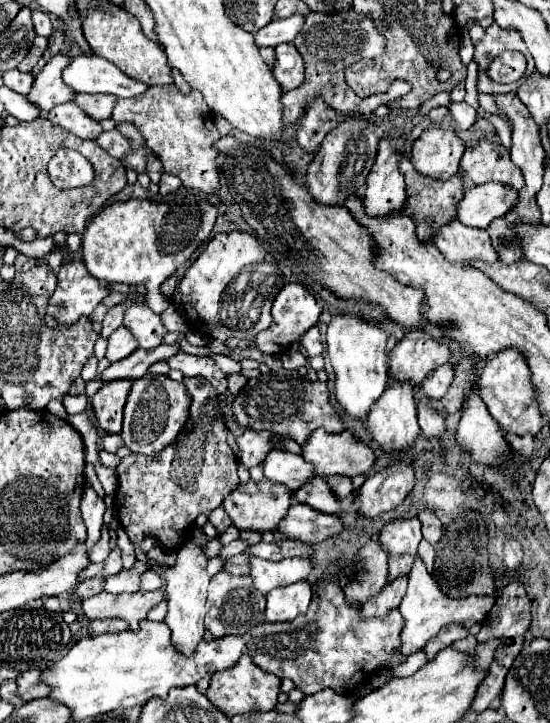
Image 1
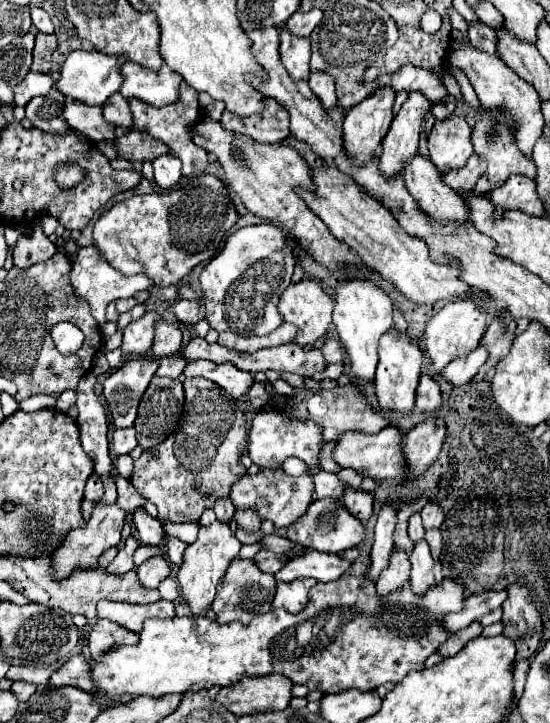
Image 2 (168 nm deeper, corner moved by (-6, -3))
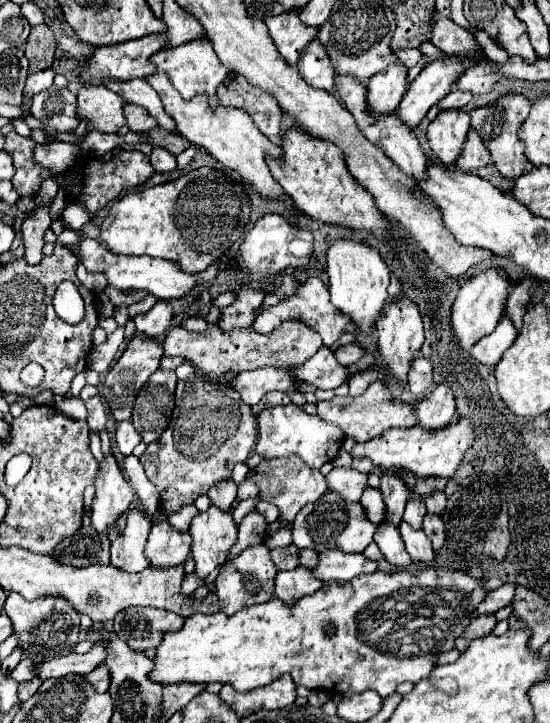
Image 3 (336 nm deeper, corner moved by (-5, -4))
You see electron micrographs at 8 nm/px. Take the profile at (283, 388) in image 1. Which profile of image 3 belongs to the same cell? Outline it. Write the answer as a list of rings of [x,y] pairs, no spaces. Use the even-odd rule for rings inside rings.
[[[381,381],[371,383],[367,387],[367,391],[363,395],[359,395],[359,397],[347,395],[347,397],[333,397],[331,401],[319,401],[317,409],[319,409],[319,417],[321,419],[325,419],[329,423],[335,423],[337,427],[343,429],[343,433],[347,437],[355,437],[359,443],[361,441],[369,441],[373,437],[379,437],[391,427],[407,429],[407,427],[415,427],[417,425],[417,415],[415,415],[413,405],[391,397],[389,389]]]

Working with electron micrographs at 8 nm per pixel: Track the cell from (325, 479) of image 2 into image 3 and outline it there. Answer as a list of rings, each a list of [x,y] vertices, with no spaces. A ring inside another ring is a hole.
[[[335,467],[327,475],[329,489],[337,491],[349,503],[361,499],[363,489],[367,487],[367,479],[369,479],[369,473],[361,473],[361,471],[351,469],[351,467]]]

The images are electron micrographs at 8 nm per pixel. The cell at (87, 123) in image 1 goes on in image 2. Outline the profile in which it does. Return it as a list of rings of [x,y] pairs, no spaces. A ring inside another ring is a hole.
[[[66,100],[64,118],[72,130],[84,134],[92,142],[114,140],[114,126],[104,120],[100,106],[84,106],[82,102]]]

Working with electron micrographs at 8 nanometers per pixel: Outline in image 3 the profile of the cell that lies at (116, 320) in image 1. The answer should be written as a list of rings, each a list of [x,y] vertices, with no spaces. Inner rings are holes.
[[[147,295],[143,301],[139,301],[139,303],[135,303],[135,305],[129,307],[129,315],[133,317],[137,313],[147,313],[155,303],[157,303],[157,297],[155,295]]]

